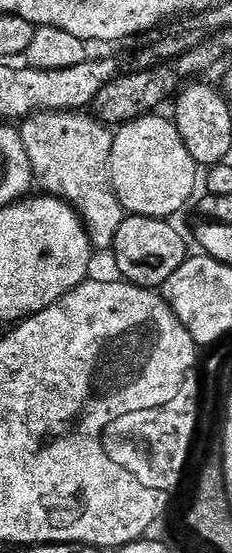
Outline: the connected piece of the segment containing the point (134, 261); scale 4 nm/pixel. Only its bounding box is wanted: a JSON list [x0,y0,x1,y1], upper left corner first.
[113,215,189,289]

